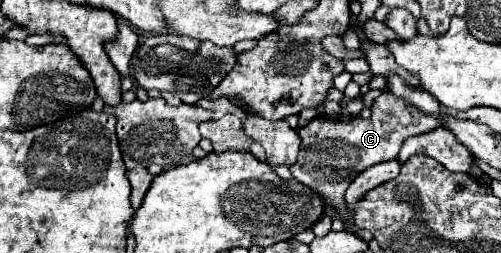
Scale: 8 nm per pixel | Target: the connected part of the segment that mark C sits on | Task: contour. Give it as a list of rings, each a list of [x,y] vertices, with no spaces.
[[[385,91],[373,101],[369,119],[319,115],[309,125],[301,127],[301,151],[297,163],[289,167],[289,171],[297,181],[319,193],[319,197],[323,197],[323,201],[327,201],[327,205],[344,220],[345,227],[351,229],[348,223],[349,207],[345,207],[343,199],[349,183],[367,167],[395,159],[407,137],[433,131],[435,127],[441,127],[439,117],[427,115],[403,99],[397,99],[393,93]]]

